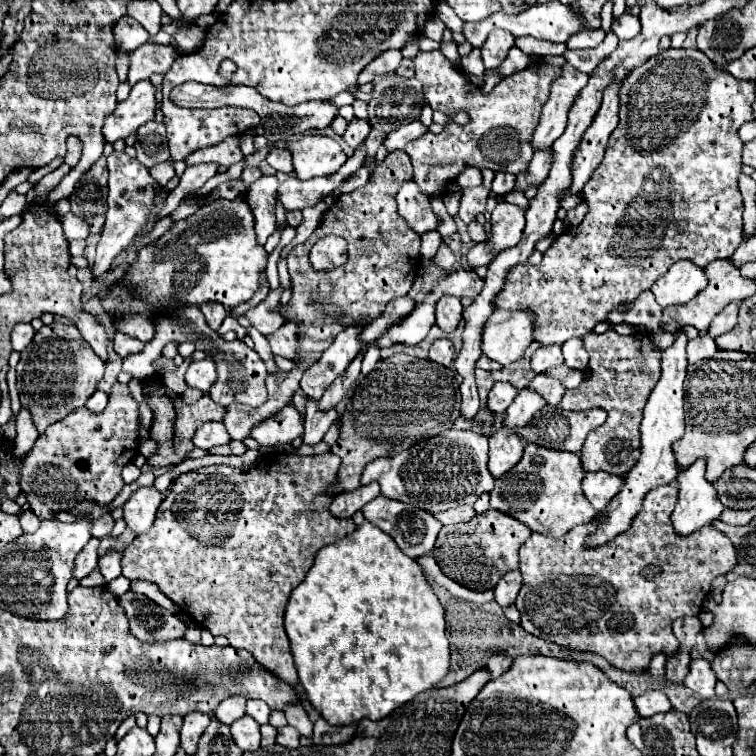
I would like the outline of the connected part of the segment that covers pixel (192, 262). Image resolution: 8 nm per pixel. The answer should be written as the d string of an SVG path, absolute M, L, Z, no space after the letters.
M239 194L233 200L219 198L201 206L189 218L175 222L155 246L143 246L123 280L103 298L103 310L121 316L119 322L113 322L117 332L149 342L153 338L153 312L173 314L177 308L171 306L181 306L181 302L201 304L207 300L235 308L253 298L259 290L259 278L265 274L267 258L265 248L257 242L255 218L245 194Z

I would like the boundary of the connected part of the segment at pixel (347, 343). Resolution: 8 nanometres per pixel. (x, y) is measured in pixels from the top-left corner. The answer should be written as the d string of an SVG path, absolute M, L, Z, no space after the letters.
M353 326L343 330L343 332L339 332L335 342L323 352L323 356L305 370L305 374L301 378L301 390L307 396L313 396L313 398L319 400L321 394L341 374L345 374L347 366L351 364L351 360L361 350L359 334L361 334L361 328L353 328Z

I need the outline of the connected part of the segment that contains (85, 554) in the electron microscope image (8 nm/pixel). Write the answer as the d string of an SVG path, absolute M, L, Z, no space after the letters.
M91 538L85 546L85 550L81 550L81 556L77 556L77 566L73 568L73 576L77 580L81 580L83 576L87 576L93 568L97 568L97 550L99 550L99 540Z

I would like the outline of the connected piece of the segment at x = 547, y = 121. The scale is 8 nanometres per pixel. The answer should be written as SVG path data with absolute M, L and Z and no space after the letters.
M565 64L561 68L561 74L551 84L549 100L543 106L539 126L533 134L533 148L549 148L565 130L567 126L567 112L589 80L587 74L581 74L573 70L573 66Z

